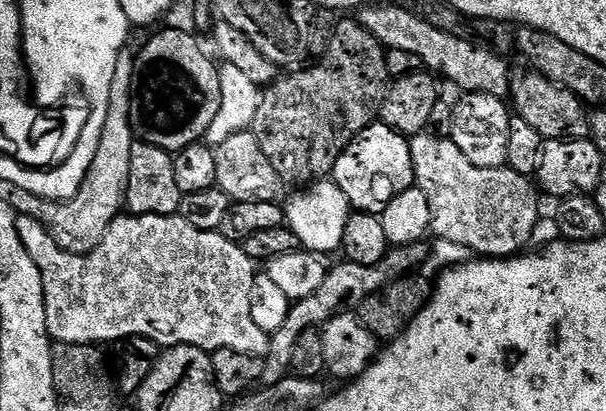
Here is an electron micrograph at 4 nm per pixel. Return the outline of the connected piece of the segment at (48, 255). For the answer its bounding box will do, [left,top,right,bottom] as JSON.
[17,215,271,358]

